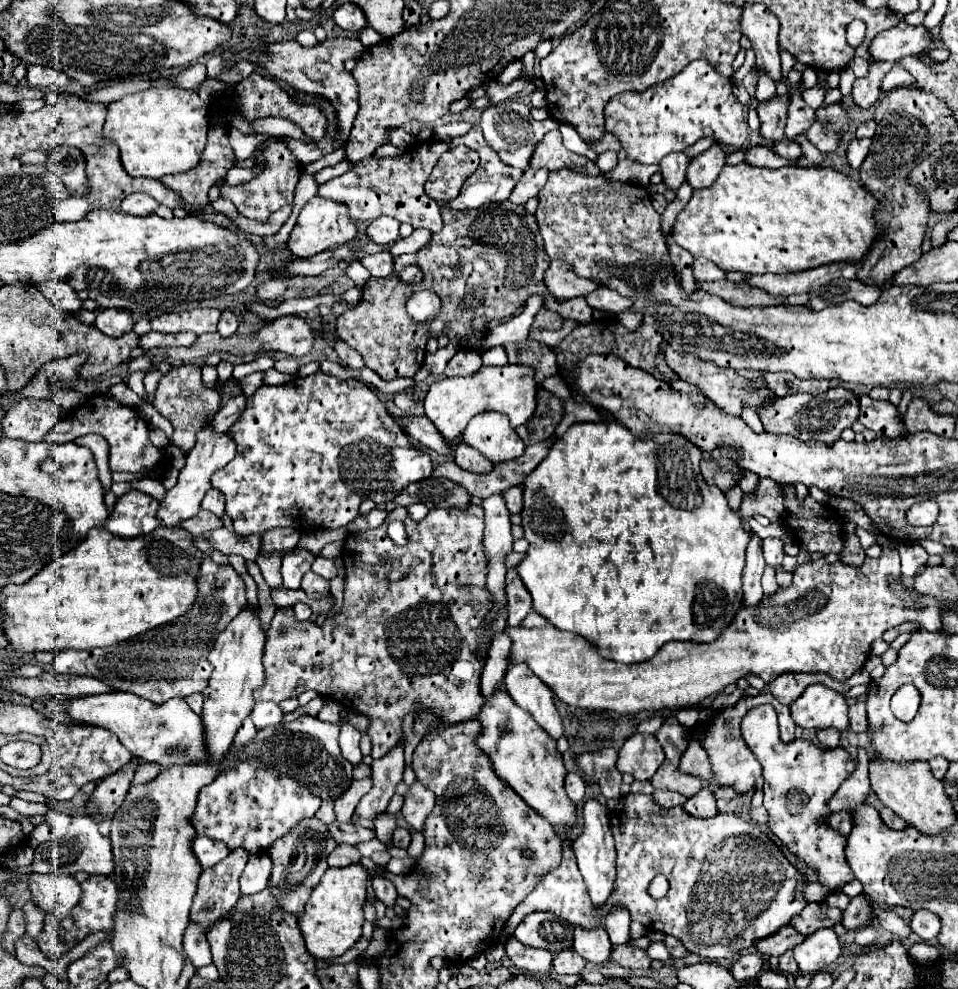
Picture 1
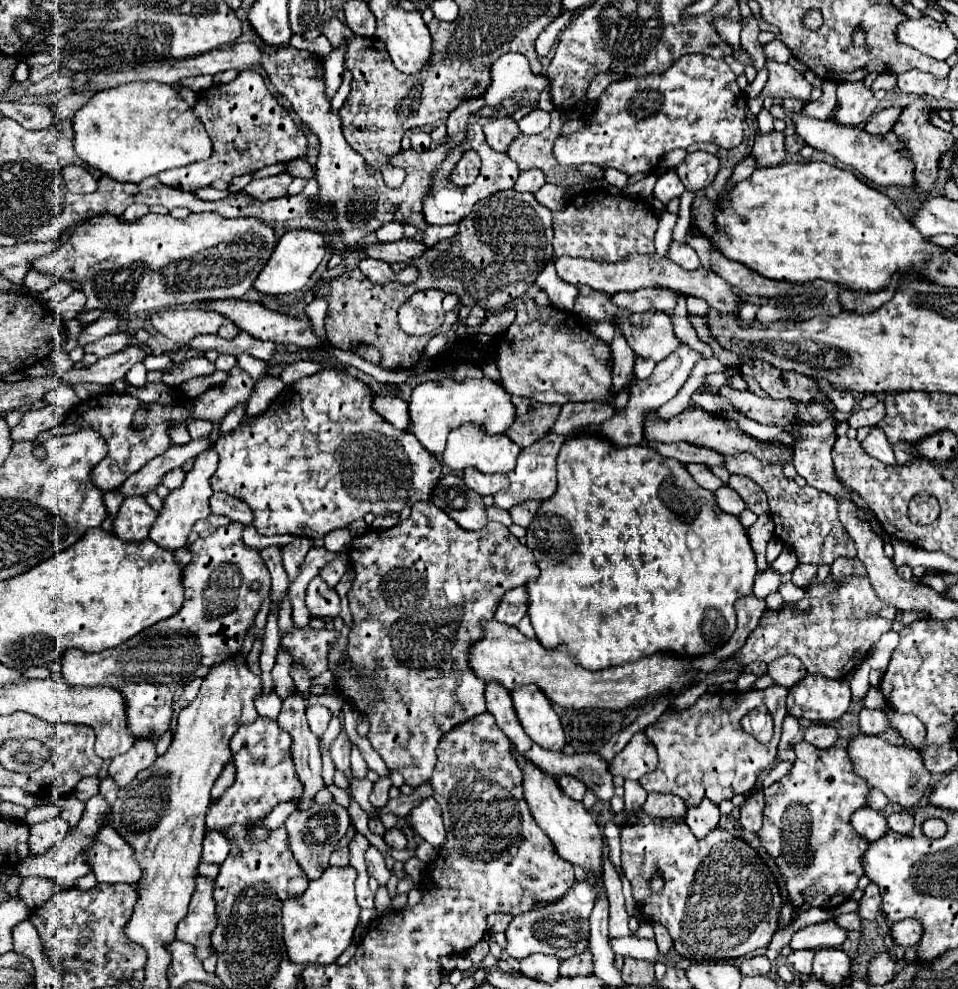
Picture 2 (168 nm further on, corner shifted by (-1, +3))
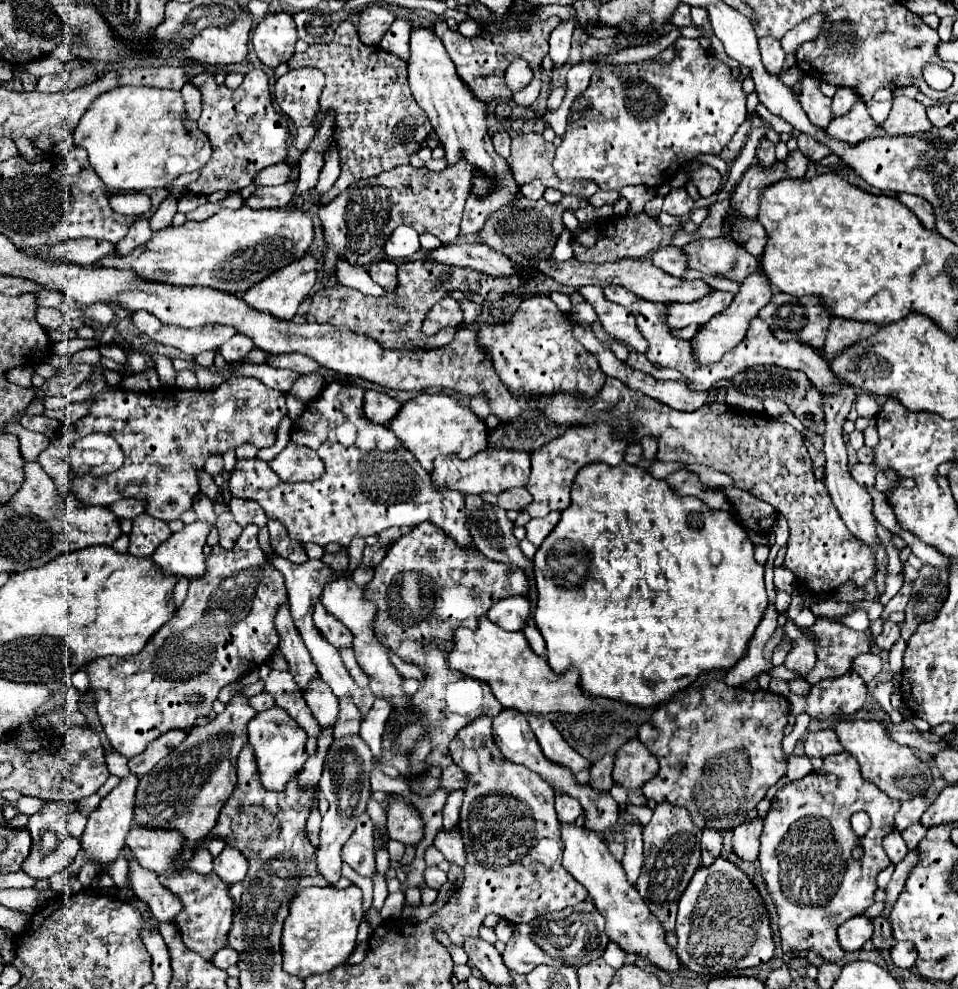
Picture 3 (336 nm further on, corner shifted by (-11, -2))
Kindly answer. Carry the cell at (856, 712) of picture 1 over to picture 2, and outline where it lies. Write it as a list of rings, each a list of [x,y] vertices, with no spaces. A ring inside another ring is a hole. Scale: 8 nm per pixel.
[[[862,709],[860,713],[860,731],[870,733],[870,735],[882,735],[890,729],[886,713],[884,711],[870,711]]]

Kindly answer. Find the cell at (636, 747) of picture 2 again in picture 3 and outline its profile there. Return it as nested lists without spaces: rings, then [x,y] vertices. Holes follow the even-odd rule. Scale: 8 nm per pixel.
[[[632,738],[616,752],[612,778],[624,788],[642,788],[658,774],[658,768],[656,756],[638,738]]]

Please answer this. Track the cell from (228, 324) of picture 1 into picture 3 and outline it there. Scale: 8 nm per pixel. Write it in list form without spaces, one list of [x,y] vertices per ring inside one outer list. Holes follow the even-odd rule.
[[[236,334],[228,342],[224,342],[224,346],[220,346],[220,354],[226,362],[236,362],[242,360],[252,348],[254,344],[248,338],[244,338],[244,334]]]

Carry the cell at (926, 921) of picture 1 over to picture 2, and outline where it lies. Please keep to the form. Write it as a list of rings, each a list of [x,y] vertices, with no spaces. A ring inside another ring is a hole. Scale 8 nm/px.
[[[900,921],[890,927],[890,933],[892,933],[892,941],[898,947],[908,949],[918,943],[918,937],[922,935],[922,927],[918,925],[918,921]]]

